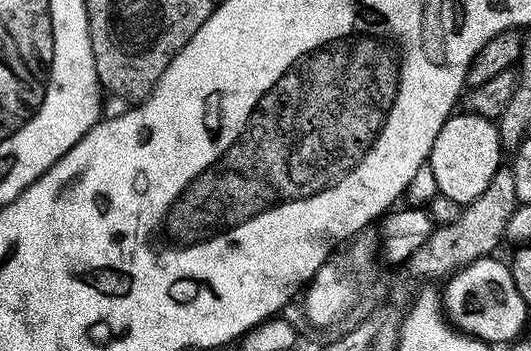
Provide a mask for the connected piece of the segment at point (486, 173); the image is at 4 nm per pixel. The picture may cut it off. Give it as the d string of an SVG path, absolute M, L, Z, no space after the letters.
M460 111L449 117L442 131L438 131L438 139L434 139L434 147L426 163L432 169L438 192L454 199L463 207L478 199L482 191L486 191L486 186L502 167L500 153L502 154L502 146L497 122Z

